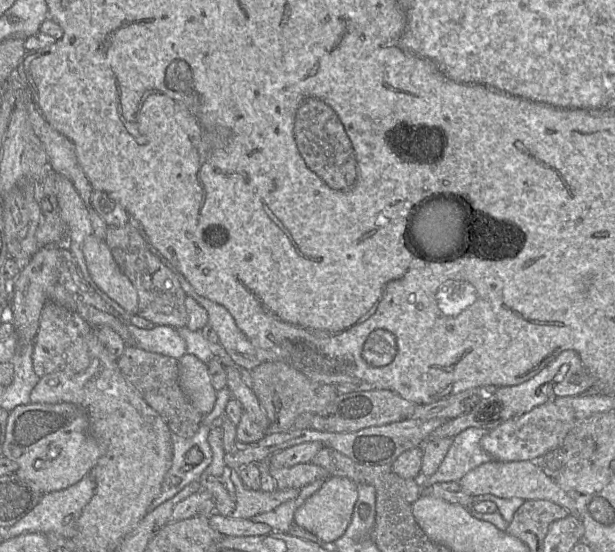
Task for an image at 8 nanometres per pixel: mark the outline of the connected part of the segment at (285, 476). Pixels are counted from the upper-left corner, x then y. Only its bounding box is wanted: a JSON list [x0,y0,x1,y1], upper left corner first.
[269,463,330,489]

